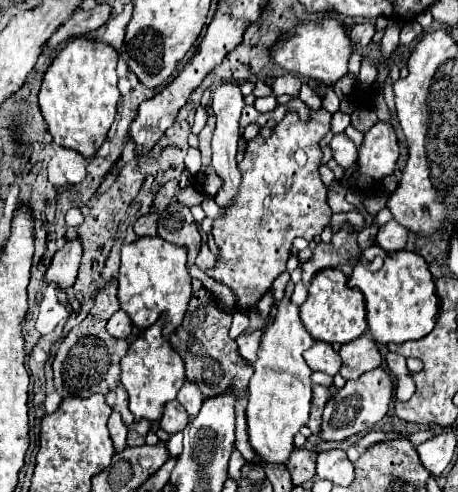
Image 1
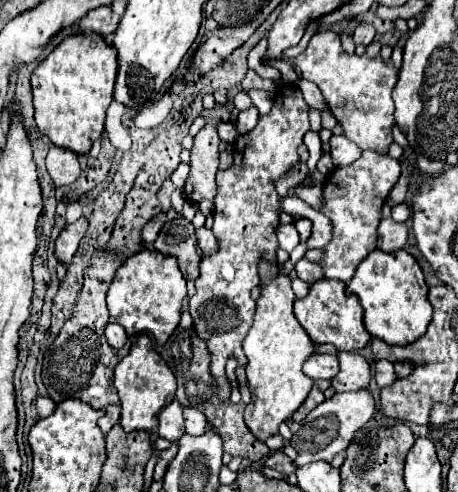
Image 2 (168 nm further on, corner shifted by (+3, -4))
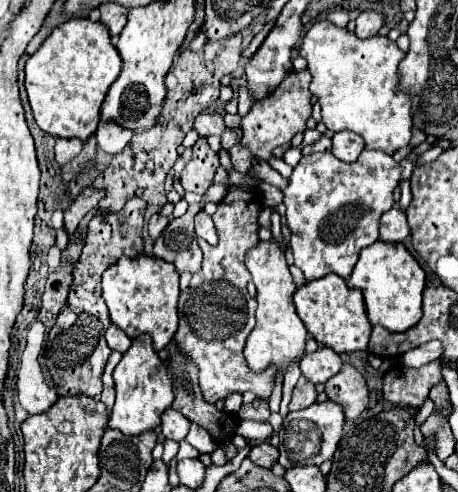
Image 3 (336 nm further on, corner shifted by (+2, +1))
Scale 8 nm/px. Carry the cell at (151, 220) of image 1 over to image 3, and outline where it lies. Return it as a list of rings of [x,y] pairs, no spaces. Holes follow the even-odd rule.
[[[153,214],[151,220],[149,220],[149,226],[147,226],[149,236],[155,240],[155,238],[163,232],[163,228],[165,228],[167,224],[169,224],[169,218],[167,218],[167,216],[163,216],[163,214]]]

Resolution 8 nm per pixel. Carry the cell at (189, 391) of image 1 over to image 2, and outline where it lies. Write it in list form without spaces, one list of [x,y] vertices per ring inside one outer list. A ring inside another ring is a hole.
[[[192,407],[184,409],[184,421],[186,421],[186,433],[188,435],[204,435],[208,431],[208,423],[200,411],[192,411]]]

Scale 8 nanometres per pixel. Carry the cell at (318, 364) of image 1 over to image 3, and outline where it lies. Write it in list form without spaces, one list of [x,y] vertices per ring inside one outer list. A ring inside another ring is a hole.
[[[321,346],[317,352],[305,354],[299,366],[309,382],[319,384],[319,382],[327,382],[333,374],[337,374],[343,366],[343,360],[333,348]]]

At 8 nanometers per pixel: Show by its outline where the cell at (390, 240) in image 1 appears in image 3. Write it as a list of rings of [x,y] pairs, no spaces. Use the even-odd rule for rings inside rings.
[[[397,208],[387,210],[381,216],[381,240],[385,240],[385,242],[403,242],[407,236],[409,236],[407,216]]]

